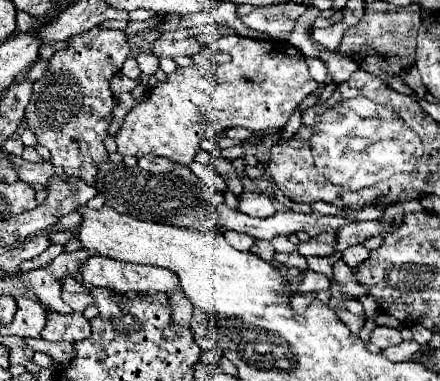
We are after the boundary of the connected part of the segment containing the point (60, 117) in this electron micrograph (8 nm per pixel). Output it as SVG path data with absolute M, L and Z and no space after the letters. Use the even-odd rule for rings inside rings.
M94 27L90 31L72 37L66 49L56 51L48 59L48 67L44 75L32 83L32 97L24 113L26 127L36 135L38 143L50 151L50 161L56 167L60 167L70 177L78 177L86 181L88 185L94 185L98 161L108 161L108 153L104 149L104 137L108 135L108 127L114 117L112 109L116 105L114 95L110 91L110 79L122 69L122 63L128 59L128 53L130 47L124 31Z

